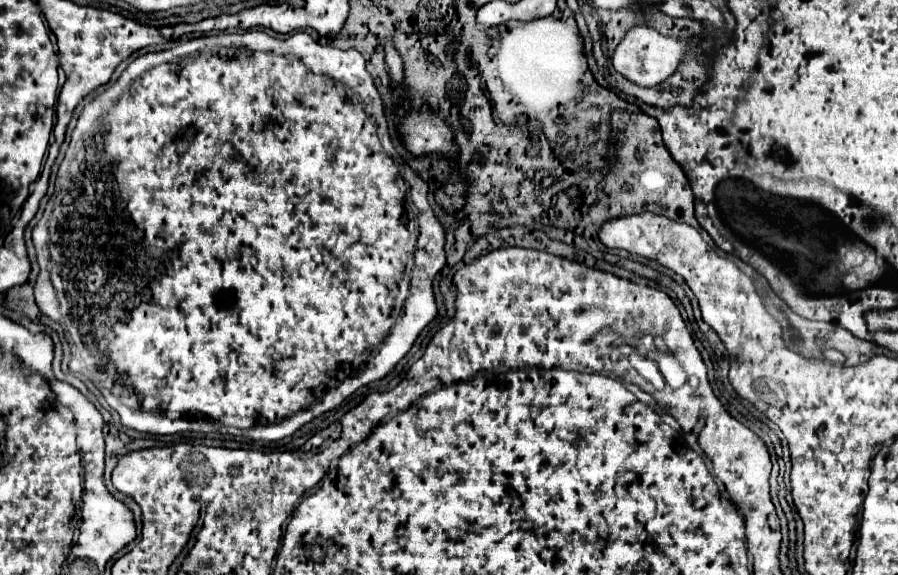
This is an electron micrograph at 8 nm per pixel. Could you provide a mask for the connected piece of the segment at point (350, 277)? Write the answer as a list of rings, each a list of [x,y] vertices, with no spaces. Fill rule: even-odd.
[[[258,29],[246,30],[243,34],[238,33],[226,33],[226,35],[260,35],[260,33],[264,33],[264,47],[260,47],[260,51],[254,51],[254,49],[238,49],[241,48],[240,45],[214,45],[214,47],[206,47],[206,49],[202,49],[202,51],[198,51],[196,57],[176,57],[176,55],[170,55],[170,49],[159,51],[159,52],[149,52],[146,55],[142,55],[142,57],[138,57],[138,59],[134,59],[124,71],[122,71],[122,75],[120,75],[120,79],[116,81],[116,83],[132,83],[136,77],[140,77],[140,79],[136,79],[134,83],[132,83],[132,87],[126,91],[126,93],[120,93],[120,87],[110,87],[110,89],[106,89],[104,93],[100,93],[100,95],[96,95],[86,107],[84,107],[84,111],[80,113],[80,119],[78,119],[78,125],[76,125],[76,129],[74,129],[74,133],[72,133],[72,141],[70,141],[70,145],[68,145],[68,151],[66,151],[66,157],[64,157],[64,161],[60,163],[60,169],[58,169],[58,175],[56,175],[56,185],[54,185],[54,195],[50,197],[51,200],[48,201],[46,208],[44,209],[44,217],[38,221],[38,225],[32,229],[32,239],[34,239],[34,247],[36,247],[36,255],[38,255],[38,263],[40,263],[40,275],[38,275],[38,279],[36,279],[36,287],[34,287],[34,297],[36,297],[36,303],[38,303],[38,307],[40,307],[40,311],[42,311],[42,315],[46,315],[46,317],[50,317],[50,319],[54,319],[54,321],[60,321],[60,315],[64,315],[64,319],[60,321],[60,325],[62,325],[62,329],[64,329],[64,337],[66,337],[66,341],[68,341],[68,345],[70,345],[70,351],[72,351],[72,359],[70,359],[70,371],[74,371],[74,373],[82,373],[84,377],[88,377],[100,391],[102,391],[102,395],[104,395],[104,399],[108,401],[108,405],[120,415],[120,421],[122,421],[122,425],[124,427],[130,427],[130,429],[136,429],[136,431],[140,431],[140,433],[154,433],[154,435],[173,435],[173,434],[182,434],[188,431],[196,431],[198,427],[204,427],[204,425],[214,425],[214,427],[222,427],[220,431],[223,434],[226,434],[226,427],[238,427],[238,429],[250,429],[250,427],[254,427],[254,425],[264,425],[264,423],[272,423],[272,425],[264,425],[264,427],[254,427],[254,429],[250,429],[250,431],[242,431],[242,435],[246,435],[246,437],[250,437],[250,439],[264,439],[264,441],[280,441],[280,439],[284,439],[284,437],[290,437],[290,435],[294,435],[302,425],[306,425],[306,423],[310,423],[314,417],[318,417],[318,415],[322,415],[322,413],[326,413],[326,411],[330,411],[330,409],[334,409],[334,407],[338,407],[348,395],[352,395],[358,387],[362,387],[362,385],[368,385],[370,381],[378,381],[378,379],[382,379],[382,377],[386,377],[392,369],[394,369],[394,365],[412,349],[412,345],[414,345],[414,341],[416,341],[416,337],[420,335],[420,331],[438,315],[438,305],[436,305],[436,299],[434,299],[434,289],[432,289],[432,281],[434,281],[434,277],[436,277],[436,273],[444,267],[444,263],[446,263],[446,259],[444,259],[444,243],[446,243],[446,235],[444,235],[444,227],[442,227],[442,223],[438,221],[438,217],[434,215],[434,211],[432,211],[432,207],[430,207],[430,203],[428,203],[428,183],[420,177],[420,173],[416,173],[398,153],[396,153],[396,149],[394,149],[394,145],[392,145],[392,139],[390,139],[390,135],[388,135],[388,121],[386,121],[386,115],[384,115],[384,103],[382,103],[382,97],[380,97],[380,93],[378,93],[378,89],[376,89],[376,85],[374,85],[374,79],[372,79],[372,75],[366,71],[366,65],[364,65],[364,57],[356,51],[356,49],[348,49],[348,51],[340,51],[340,49],[334,49],[334,47],[328,47],[328,45],[318,45],[308,33],[296,33],[296,35],[292,35],[292,37],[288,37],[288,39],[274,39],[274,37],[269,36],[263,31],[259,31]],[[344,85],[348,85],[348,87],[352,87],[362,99],[364,99],[364,105],[360,103],[360,97],[358,95],[354,95],[348,87],[344,87]],[[376,125],[378,125],[378,135],[382,137],[382,143],[384,143],[384,149],[388,151],[388,153],[396,153],[394,157],[396,157],[396,161],[398,163],[404,163],[404,177],[402,177],[402,173],[400,173],[400,169],[398,169],[398,165],[394,163],[394,159],[382,149],[382,143],[380,143],[380,139],[378,139],[378,135],[376,135]],[[222,147],[230,147],[230,151],[232,151],[232,155],[226,151],[226,159],[218,159],[220,157],[220,151],[222,151]],[[408,185],[410,185],[410,195],[412,195],[412,201],[414,201],[414,205],[418,207],[418,227],[420,227],[420,235],[418,235],[418,231],[416,231],[416,217],[408,217],[408,213],[406,213],[406,203],[408,203]],[[378,349],[378,355],[370,361],[370,363],[366,363],[366,367],[362,369],[362,373],[360,375],[356,375],[356,377],[348,377],[348,375],[352,375],[354,371],[358,371],[360,369],[360,365],[374,353]]]

